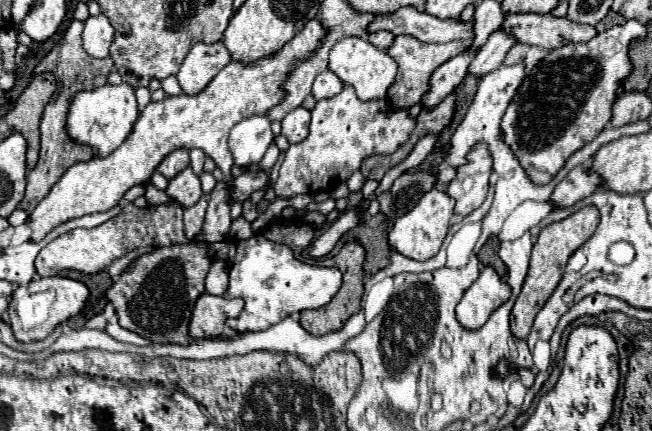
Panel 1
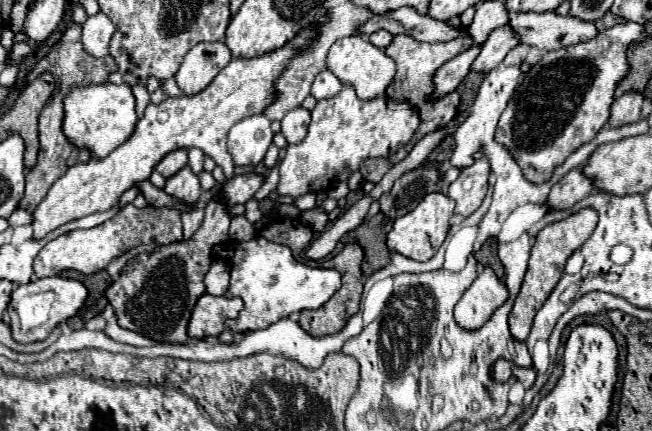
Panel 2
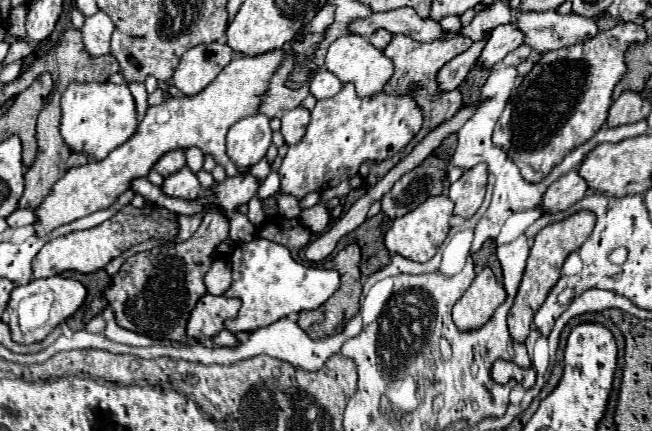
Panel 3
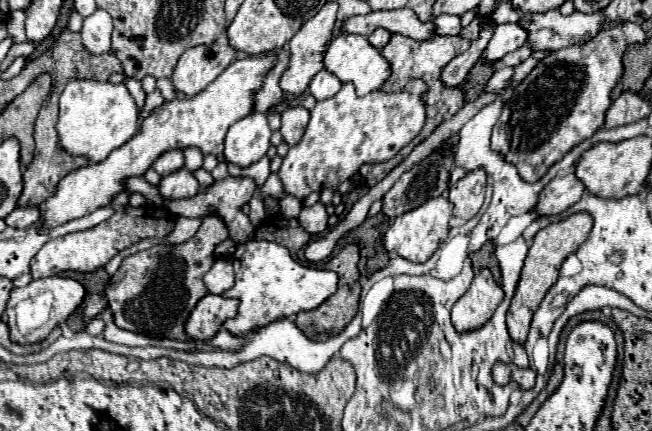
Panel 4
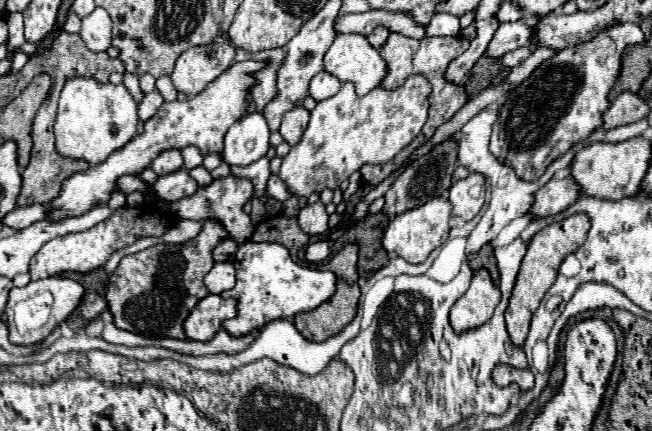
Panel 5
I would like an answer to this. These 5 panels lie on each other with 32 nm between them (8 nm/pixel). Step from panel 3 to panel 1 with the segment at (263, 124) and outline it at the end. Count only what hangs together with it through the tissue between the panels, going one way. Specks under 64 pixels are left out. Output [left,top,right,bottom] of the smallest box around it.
[228,116,272,166]

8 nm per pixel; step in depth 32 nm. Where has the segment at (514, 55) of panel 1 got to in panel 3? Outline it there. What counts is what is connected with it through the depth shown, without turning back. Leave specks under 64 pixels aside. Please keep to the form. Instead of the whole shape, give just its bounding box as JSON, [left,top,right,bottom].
[502,44,532,66]

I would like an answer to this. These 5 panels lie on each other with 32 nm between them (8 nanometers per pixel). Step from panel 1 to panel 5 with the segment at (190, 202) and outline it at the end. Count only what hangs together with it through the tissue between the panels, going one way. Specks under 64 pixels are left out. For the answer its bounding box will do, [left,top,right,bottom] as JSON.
[152,168,198,202]

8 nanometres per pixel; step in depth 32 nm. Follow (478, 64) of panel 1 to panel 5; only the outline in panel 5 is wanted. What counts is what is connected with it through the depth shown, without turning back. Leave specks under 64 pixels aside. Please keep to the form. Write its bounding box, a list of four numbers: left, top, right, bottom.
[486,16,540,58]

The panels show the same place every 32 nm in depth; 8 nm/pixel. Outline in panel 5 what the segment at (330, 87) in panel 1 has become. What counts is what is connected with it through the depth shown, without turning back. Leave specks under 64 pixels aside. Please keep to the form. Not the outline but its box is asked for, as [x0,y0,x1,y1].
[310,72,340,102]

